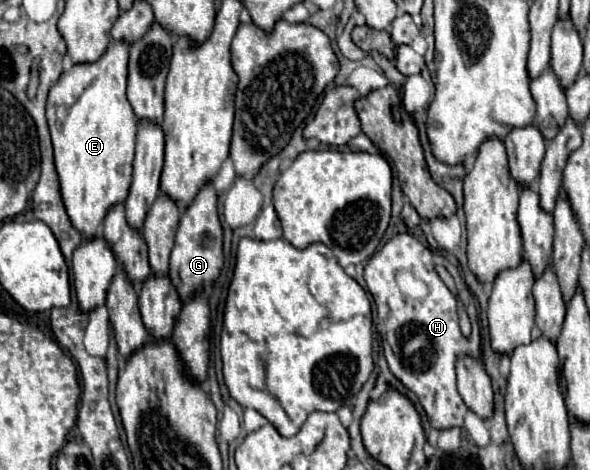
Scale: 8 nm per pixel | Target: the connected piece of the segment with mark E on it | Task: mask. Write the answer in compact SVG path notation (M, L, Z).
M112 41L96 63L74 65L48 95L48 103L56 109L56 113L46 113L46 119L60 177L60 195L72 227L86 239L98 235L108 209L124 203L130 189L138 119L126 99L126 67L128 45Z

